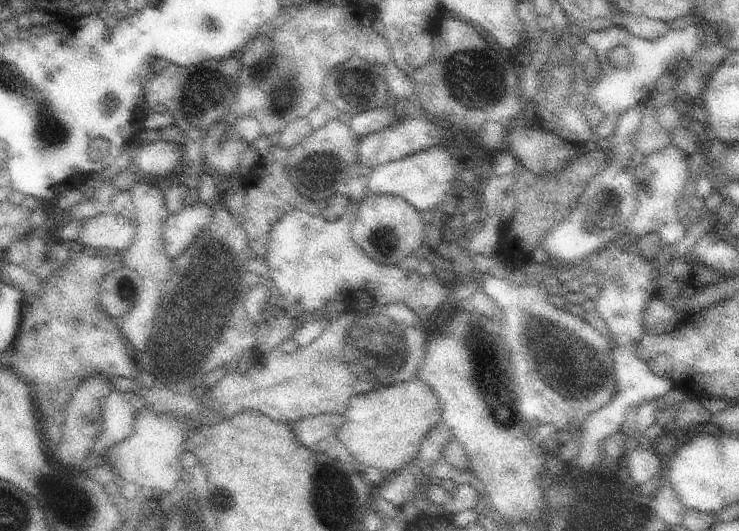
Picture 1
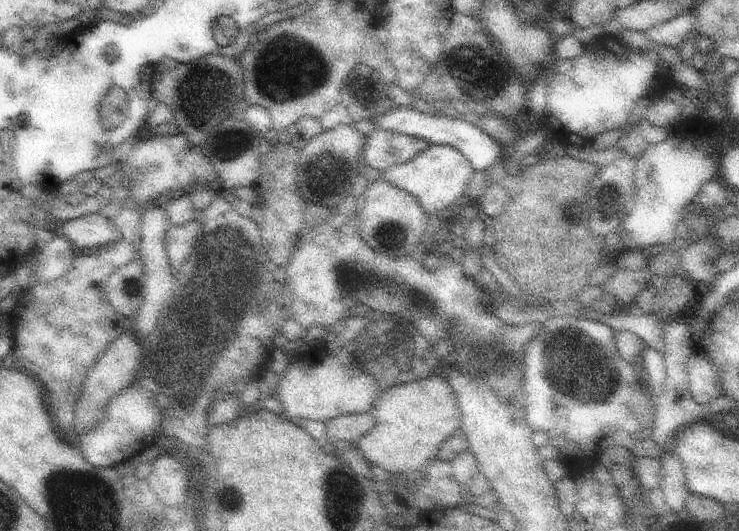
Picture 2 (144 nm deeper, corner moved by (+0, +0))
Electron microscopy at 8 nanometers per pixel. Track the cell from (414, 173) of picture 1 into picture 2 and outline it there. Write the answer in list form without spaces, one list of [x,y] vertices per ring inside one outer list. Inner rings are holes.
[[[431,144],[427,150],[423,150],[421,154],[417,154],[413,160],[401,164],[401,166],[391,166],[387,168],[381,178],[401,190],[407,190],[409,194],[413,194],[413,198],[417,198],[417,202],[421,204],[421,208],[427,212],[427,216],[431,218],[431,212],[441,212],[445,208],[453,210],[457,208],[465,198],[471,196],[469,192],[469,182],[475,174],[475,168],[471,166],[471,160],[467,160],[467,156],[463,156],[459,150],[455,150],[453,146],[439,146],[439,144]]]

